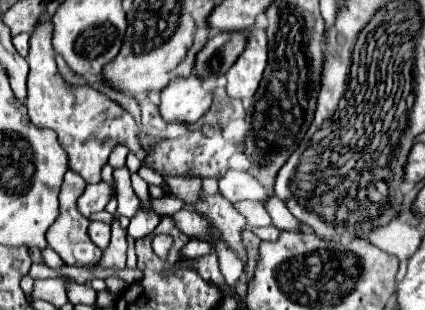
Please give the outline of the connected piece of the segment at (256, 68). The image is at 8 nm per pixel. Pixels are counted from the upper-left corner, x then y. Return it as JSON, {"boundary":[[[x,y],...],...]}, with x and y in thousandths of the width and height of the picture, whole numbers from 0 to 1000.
{"boundary":[[[586,90],[581,148],[534,232],[534,303],[544,316],[586,316],[605,297],[628,213],[628,116],[614,90]]]}

